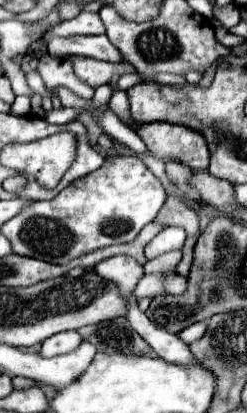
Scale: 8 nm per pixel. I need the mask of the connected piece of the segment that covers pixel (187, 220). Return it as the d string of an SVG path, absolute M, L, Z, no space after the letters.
M169 195L163 209L153 219L153 223L161 225L161 227L177 225L177 227L183 227L187 231L187 239L185 239L185 247L183 247L183 259L179 265L179 273L183 277L187 277L189 267L191 267L191 259L193 259L193 248L199 239L199 235L201 235L198 215L179 195Z

